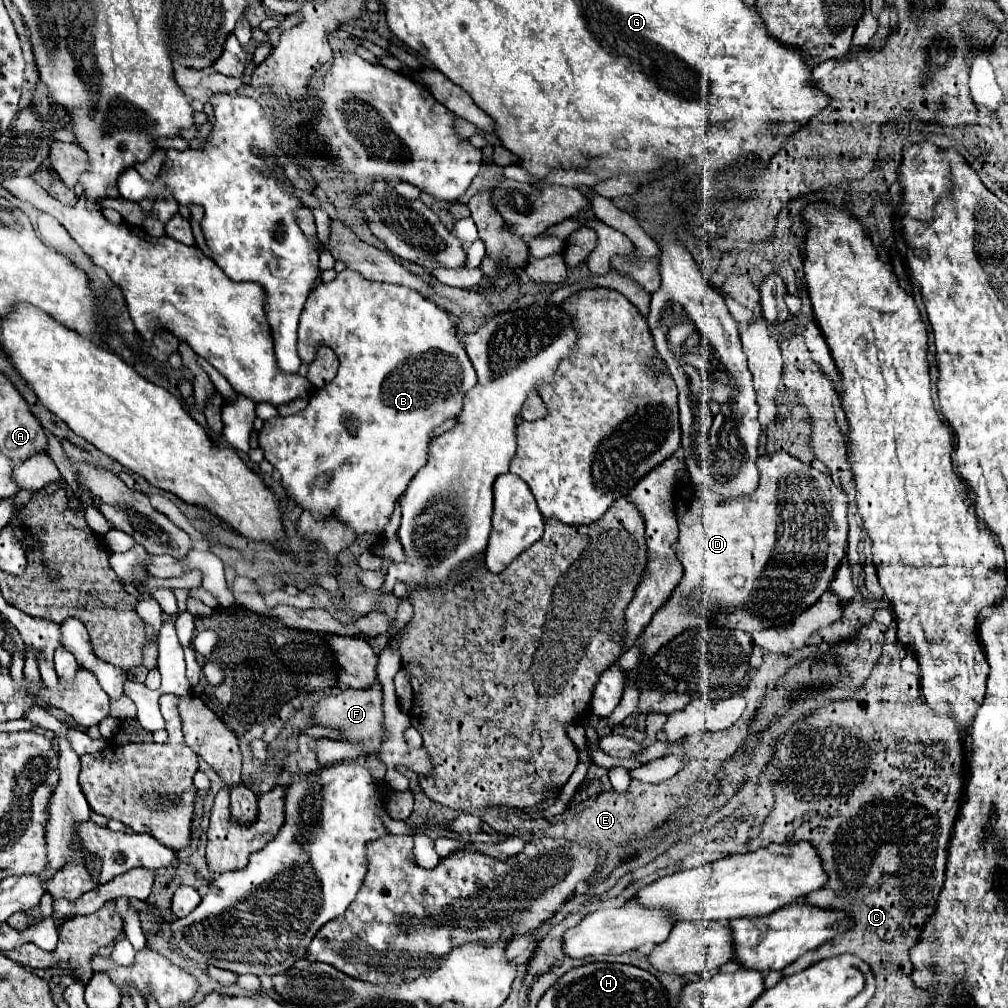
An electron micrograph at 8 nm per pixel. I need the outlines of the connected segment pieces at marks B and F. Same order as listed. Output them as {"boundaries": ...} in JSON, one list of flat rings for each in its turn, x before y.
{"boundaries":[[[345,269,341,273,337,273,337,277,331,283,319,283,303,309,301,315,301,323,299,323,299,355,305,363,311,363,311,355,315,355,315,349,319,345,327,345,331,347,337,357,339,357,339,371,335,375,335,379,331,381,331,385,325,385,323,389,315,391,313,397,309,399,309,405,289,417,277,417,277,419,269,419,265,421,263,429,259,431,259,447,265,453,265,459,281,473,281,485,287,491,287,495,303,509,309,511,313,515,313,519,317,521,327,521,327,519,337,519,343,525,347,525,357,539,361,539,363,535,377,535,383,537,385,533,385,525,389,523,395,503,403,497,409,481,415,477,415,473,425,467,427,459,429,459,429,443,435,437,433,431,445,423,445,419,455,419,461,409,463,409,463,397,469,389,475,387,477,383,477,373,465,353,465,347,457,335,457,327,451,321,451,317,435,307,431,301,423,299,417,291,409,291,405,287,397,287,397,285,381,285,381,283,373,283,367,281,365,277,361,277,361,273,353,271,353,269]],[[375,685,371,689,359,691,359,689,347,689,339,695,331,695,331,697,323,697,321,701,317,701,313,705,311,711,311,719,315,725,325,727,325,729,333,729,341,733,343,743,351,743,351,745,359,745,363,749,365,755,369,757,379,757,383,739,385,739,385,725,383,725,383,695,381,695,381,687]]]}

